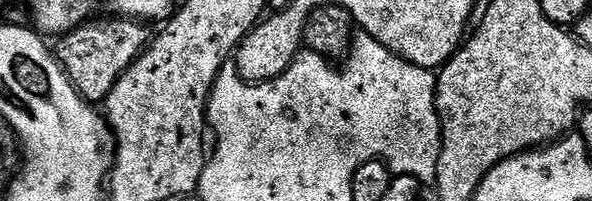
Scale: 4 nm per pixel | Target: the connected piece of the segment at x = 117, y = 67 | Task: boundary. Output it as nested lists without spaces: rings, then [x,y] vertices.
[[[101,17],[96,21],[86,21],[56,40],[57,63],[69,74],[69,80],[78,93],[94,104],[104,104],[117,82],[149,46],[151,31],[145,27],[148,26],[144,22],[124,17]]]

